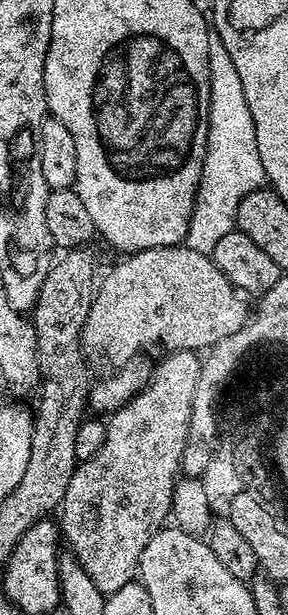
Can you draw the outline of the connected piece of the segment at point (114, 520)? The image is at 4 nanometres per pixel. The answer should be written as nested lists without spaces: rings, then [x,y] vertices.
[[[172,351],[164,354],[162,357],[164,359],[160,361],[155,371],[153,369],[153,374],[148,378],[146,385],[125,406],[117,409],[106,420],[105,445],[101,445],[101,450],[93,457],[82,460],[76,466],[73,477],[69,481],[69,489],[65,489],[65,497],[61,504],[61,510],[57,515],[57,522],[61,528],[62,538],[65,540],[66,546],[67,543],[71,546],[68,547],[70,554],[75,555],[77,561],[81,561],[85,573],[89,573],[89,577],[93,577],[93,585],[97,585],[97,589],[101,589],[101,593],[105,596],[117,593],[117,589],[121,589],[121,585],[132,582],[133,572],[139,566],[141,553],[145,549],[145,545],[149,545],[149,537],[153,537],[153,533],[157,533],[159,528],[168,522],[171,515],[171,498],[175,492],[177,476],[181,471],[183,450],[187,444],[187,431],[191,428],[191,406],[193,405],[193,393],[197,389],[197,381],[201,373],[201,359],[194,351]]]

